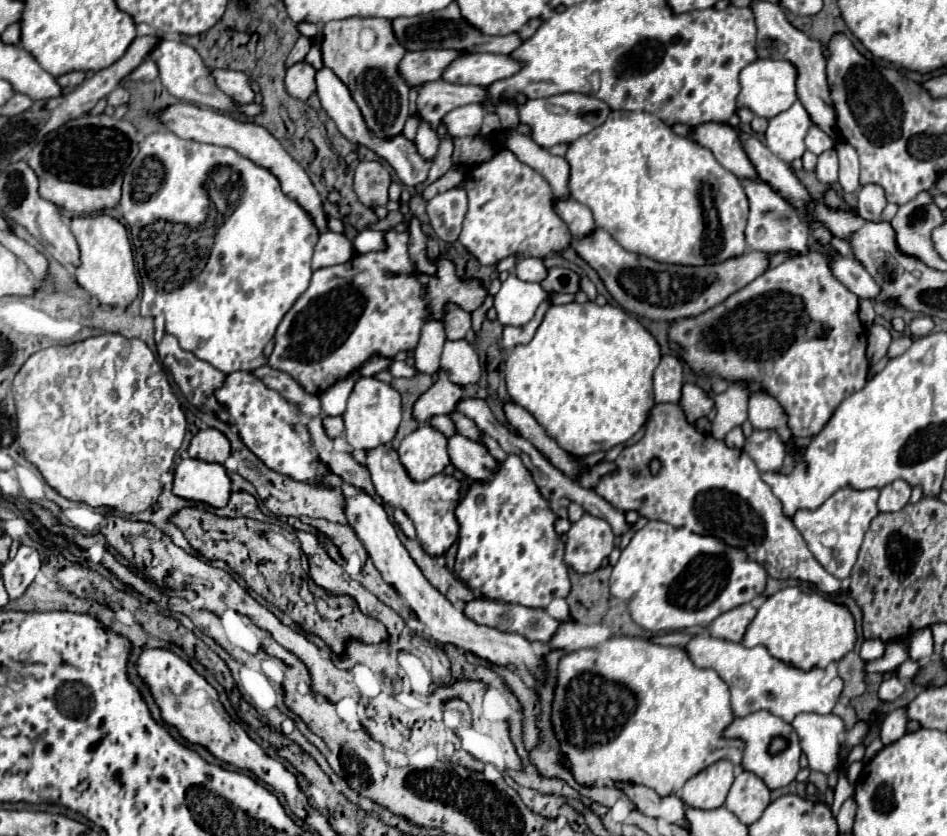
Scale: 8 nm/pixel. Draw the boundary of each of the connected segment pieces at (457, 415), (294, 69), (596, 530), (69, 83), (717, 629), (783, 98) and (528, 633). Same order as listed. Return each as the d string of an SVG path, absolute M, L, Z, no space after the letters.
M451 412L451 418L455 422L455 428L461 436L465 438L471 438L473 442L481 442L483 438L483 430L479 430L479 426L475 426L475 422L471 422L471 418L467 418L465 414L461 412Z
M297 62L287 70L285 86L287 92L299 100L307 100L315 92L315 74L317 70L309 62Z
M585 514L579 522L573 522L567 538L565 560L581 574L597 570L615 546L611 526L607 526L603 518L595 518L591 514Z
M67 72L67 74L59 76L57 82L59 82L63 88L75 88L75 86L79 86L79 84L83 82L83 78L85 78L83 72Z
M743 604L737 606L725 614L721 614L719 618L715 618L709 626L709 634L715 638L723 638L723 640L731 640L731 642L741 642L747 626L753 622L757 610L751 604Z
M755 60L753 64L745 66L739 76L741 82L741 94L737 96L737 106L745 106L753 110L757 116L773 118L779 112L787 110L795 100L795 66L787 60Z
M473 600L465 604L465 614L477 624L517 632L531 642L549 642L559 626L559 620L551 618L543 608L525 608L499 600Z

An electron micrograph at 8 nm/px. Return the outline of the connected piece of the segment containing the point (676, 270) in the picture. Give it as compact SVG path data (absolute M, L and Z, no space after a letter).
M595 228L583 238L573 238L571 248L601 276L605 288L609 290L613 300L617 300L617 304L621 304L631 314L645 316L651 320L679 320L699 316L711 306L723 302L733 292L747 286L769 266L767 254L755 250L711 266L661 264L641 254L627 252L601 228Z

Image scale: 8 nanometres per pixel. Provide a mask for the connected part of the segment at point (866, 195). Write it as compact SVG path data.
M867 184L867 186L861 188L857 214L859 214L863 220L873 220L873 222L877 222L877 220L881 218L881 212L883 212L885 206L887 206L887 198L885 198L881 186Z

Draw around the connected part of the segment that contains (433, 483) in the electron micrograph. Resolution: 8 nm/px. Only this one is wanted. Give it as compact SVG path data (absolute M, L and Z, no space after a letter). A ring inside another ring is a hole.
M389 444L377 446L375 450L365 450L365 458L371 480L375 484L375 492L383 498L385 504L401 508L413 520L423 550L427 550L431 556L447 552L447 548L459 536L459 522L455 522L455 506L461 498L461 482L447 474L435 474L423 482L411 480L405 466L399 462L397 450L393 450Z

